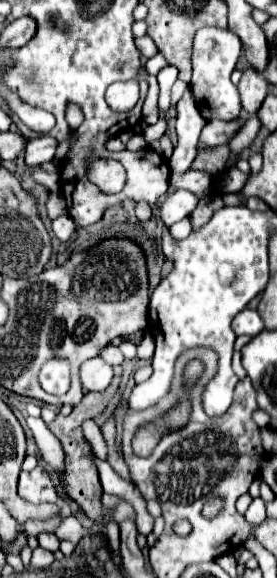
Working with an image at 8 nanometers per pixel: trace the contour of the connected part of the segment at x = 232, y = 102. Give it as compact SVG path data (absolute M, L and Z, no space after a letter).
M205 26L197 30L193 38L193 80L191 90L195 94L195 100L199 104L199 110L203 118L207 120L235 120L241 114L241 100L237 86L231 82L231 72L235 70L235 64L241 54L241 40L237 34L233 34L229 28L215 28Z

